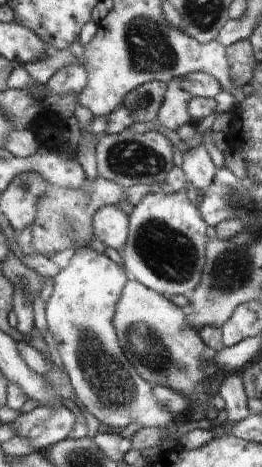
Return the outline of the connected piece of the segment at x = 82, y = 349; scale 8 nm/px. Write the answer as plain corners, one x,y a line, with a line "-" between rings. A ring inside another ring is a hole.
91,246
79,247
65,268
54,276
54,288
46,302
47,326
53,334
63,365
67,368
71,384
75,388
77,404
87,410
87,415
96,423
107,424
116,432
129,424
146,426
173,426
173,415
154,399
153,386
135,370
118,343
113,319
117,301
128,281
126,271
119,267
108,255
99,253

